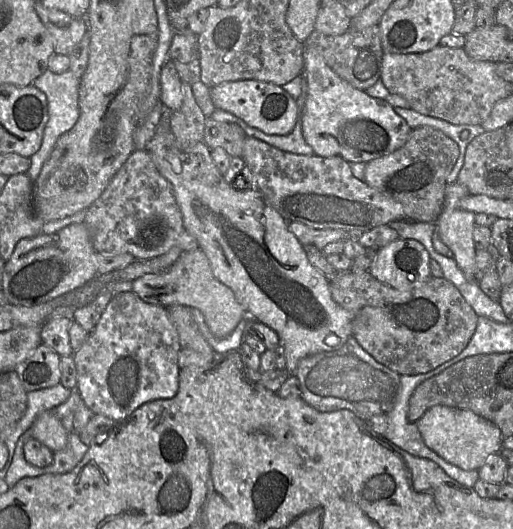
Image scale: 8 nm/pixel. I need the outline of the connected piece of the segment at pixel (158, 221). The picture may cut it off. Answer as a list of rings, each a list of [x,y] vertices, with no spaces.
[[[146,149],[132,152],[101,195],[86,209],[83,223],[91,233],[93,248],[102,254],[129,253],[136,261],[144,261],[160,256],[173,246],[182,251],[198,248],[195,237],[183,226],[182,213],[170,183],[160,174]]]

